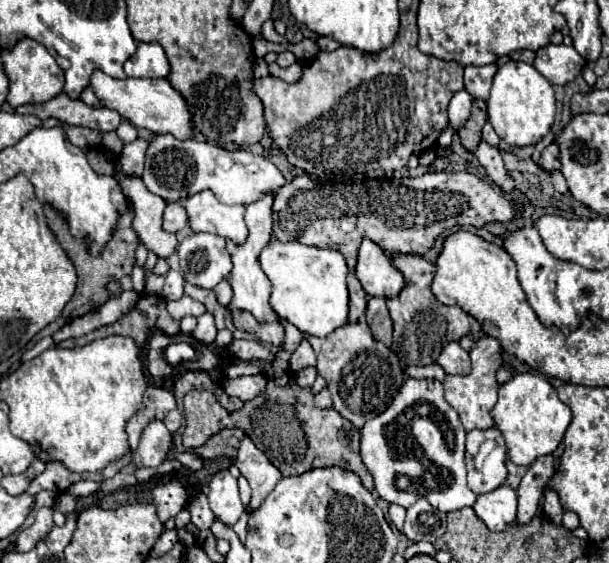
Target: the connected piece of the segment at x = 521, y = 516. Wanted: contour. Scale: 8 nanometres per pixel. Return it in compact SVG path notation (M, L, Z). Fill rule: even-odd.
M552 455L538 457L528 467L528 473L522 477L522 483L518 487L518 517L516 519L520 523L528 523L534 517L542 491L552 475L554 475L554 457Z

